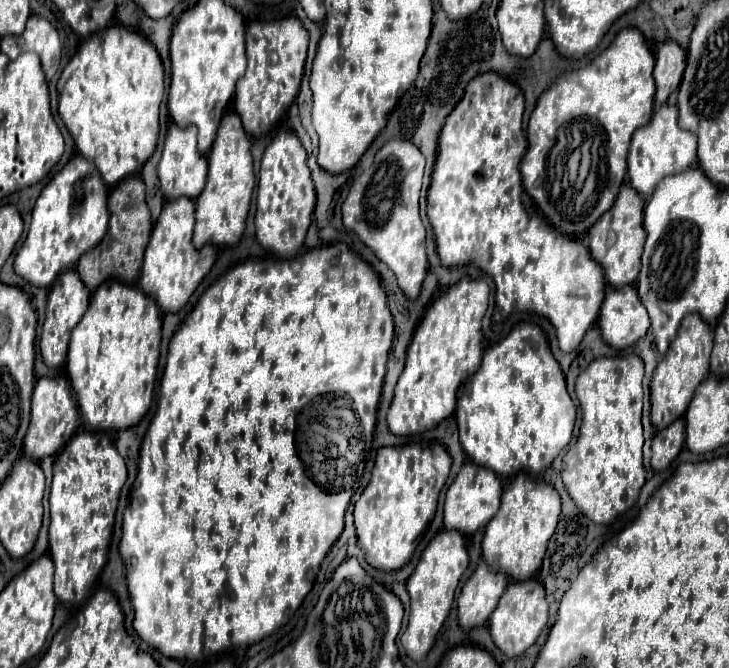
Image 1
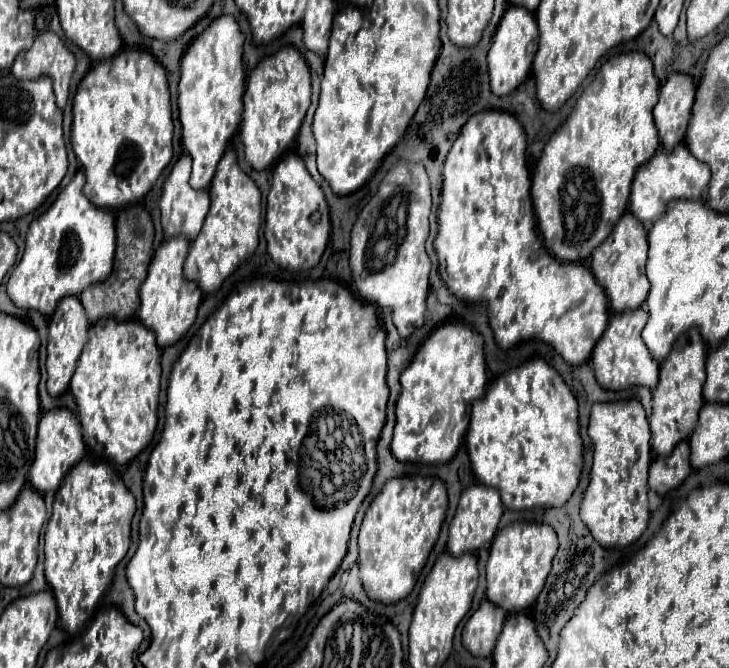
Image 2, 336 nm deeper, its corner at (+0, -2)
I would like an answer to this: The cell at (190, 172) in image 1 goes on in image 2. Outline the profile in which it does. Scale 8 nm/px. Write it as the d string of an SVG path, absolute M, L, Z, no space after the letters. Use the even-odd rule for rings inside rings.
M188 154L180 156L180 160L174 164L170 176L166 178L166 182L162 186L160 212L162 212L162 228L164 228L166 236L176 236L178 232L182 232L184 236L188 236L188 240L194 240L194 236L198 236L198 232L202 228L202 220L206 218L208 204L210 204L208 192L206 190L194 190L188 184L190 170L192 170L192 158Z

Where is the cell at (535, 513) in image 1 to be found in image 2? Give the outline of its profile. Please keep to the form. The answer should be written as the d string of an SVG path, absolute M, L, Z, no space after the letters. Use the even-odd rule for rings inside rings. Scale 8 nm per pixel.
M512 522L504 526L492 540L490 558L486 566L486 598L506 612L520 612L534 606L538 592L550 574L552 560L558 550L558 540L554 528L538 522Z

